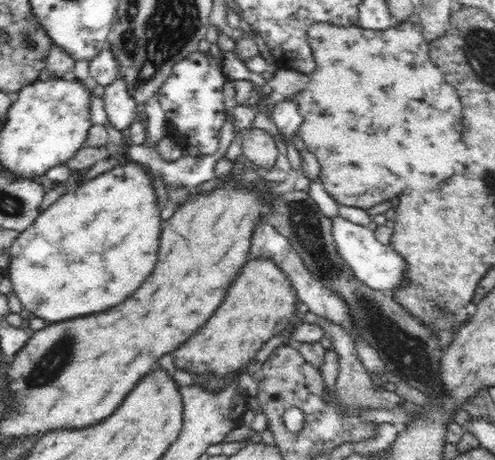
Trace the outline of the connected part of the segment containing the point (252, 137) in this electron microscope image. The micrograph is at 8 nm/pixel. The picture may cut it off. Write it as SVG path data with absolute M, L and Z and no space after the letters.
M252 127L243 130L241 138L243 139L241 148L244 158L264 170L270 170L276 164L279 150L276 147L274 137L267 131Z

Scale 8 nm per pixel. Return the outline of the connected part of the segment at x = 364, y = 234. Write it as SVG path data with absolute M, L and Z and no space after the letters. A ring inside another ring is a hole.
M338 215L331 220L332 235L335 241L335 246L338 248L338 253L345 259L348 267L354 271L354 276L361 282L372 288L373 290L382 291L385 293L392 292L392 288L396 288L402 284L402 273L405 271L405 262L391 246L376 240L375 232L364 228L360 224L354 224L350 220L344 220Z

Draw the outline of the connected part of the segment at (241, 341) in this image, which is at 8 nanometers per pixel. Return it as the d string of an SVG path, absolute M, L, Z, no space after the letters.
M250 259L230 284L224 302L206 322L206 326L200 328L200 332L196 332L188 344L182 344L182 348L172 352L174 364L190 374L234 374L234 370L247 366L270 338L282 332L288 318L298 310L298 305L293 285L276 264L267 259Z

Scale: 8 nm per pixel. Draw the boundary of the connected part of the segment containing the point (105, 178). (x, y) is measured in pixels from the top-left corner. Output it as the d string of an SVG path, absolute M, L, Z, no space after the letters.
M126 158L111 170L68 191L43 210L36 221L20 233L8 249L9 280L22 306L46 322L80 319L108 311L124 302L152 274L162 218L152 185L153 178L136 162Z

